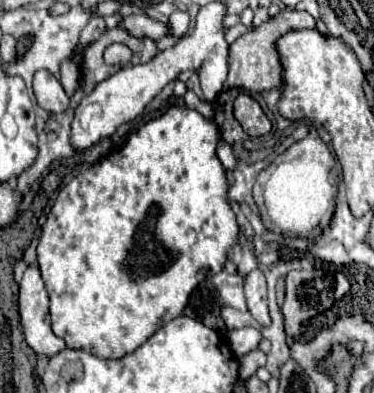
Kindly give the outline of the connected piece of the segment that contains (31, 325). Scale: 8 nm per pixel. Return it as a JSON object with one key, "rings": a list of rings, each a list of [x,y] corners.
{"rings":[[[37,266],[25,270],[19,284],[19,314],[27,344],[39,356],[55,356],[65,350],[65,340],[55,336],[49,324],[49,298]]]}

